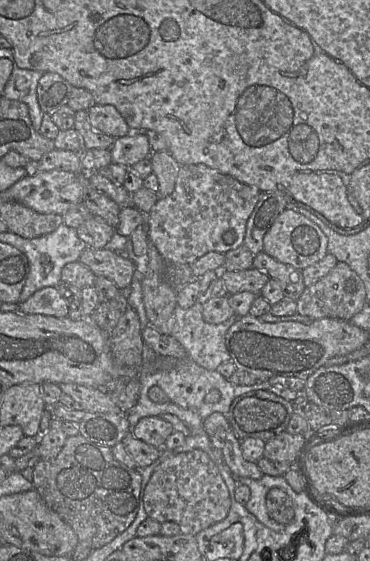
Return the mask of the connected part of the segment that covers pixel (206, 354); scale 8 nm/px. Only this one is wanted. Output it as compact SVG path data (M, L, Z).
M200 302L187 309L177 306L170 335L184 347L189 360L207 370L216 370L230 361L225 336L231 320L221 324L208 323L202 309Z

